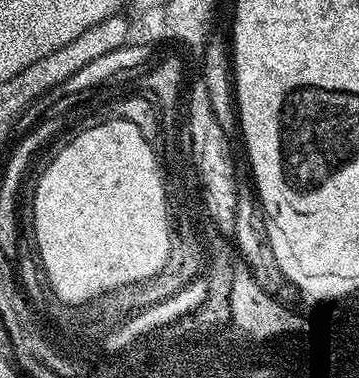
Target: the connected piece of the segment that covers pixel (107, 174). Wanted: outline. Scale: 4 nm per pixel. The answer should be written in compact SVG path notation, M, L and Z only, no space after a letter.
M105 119L80 130L53 158L32 192L31 231L40 236L52 283L66 300L87 299L101 288L129 279L148 279L163 270L171 246L165 236L164 204L157 180L158 162L147 138L129 120Z

